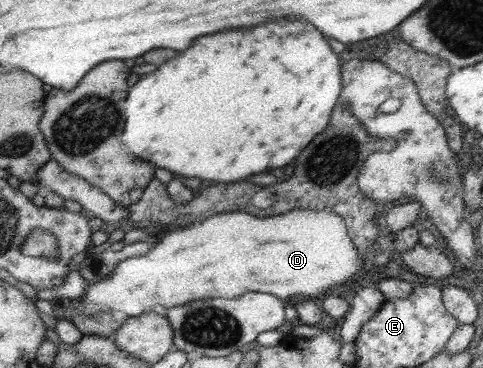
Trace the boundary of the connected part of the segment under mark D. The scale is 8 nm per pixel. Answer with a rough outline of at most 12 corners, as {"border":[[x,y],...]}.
{"border":[[329,210],[210,217],[88,284],[87,315],[245,292],[361,269]]}

